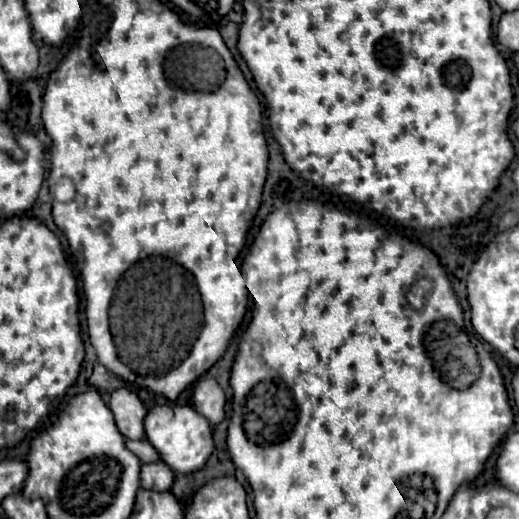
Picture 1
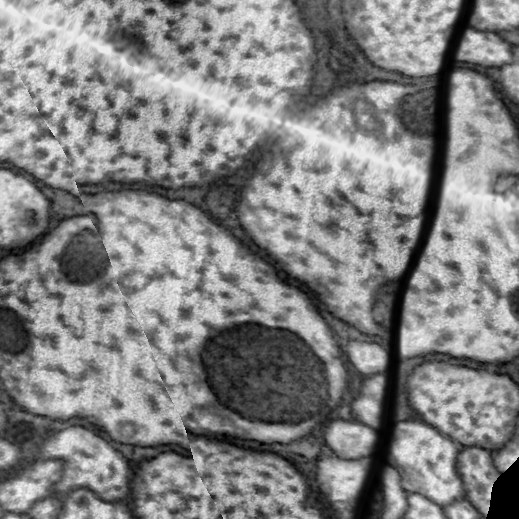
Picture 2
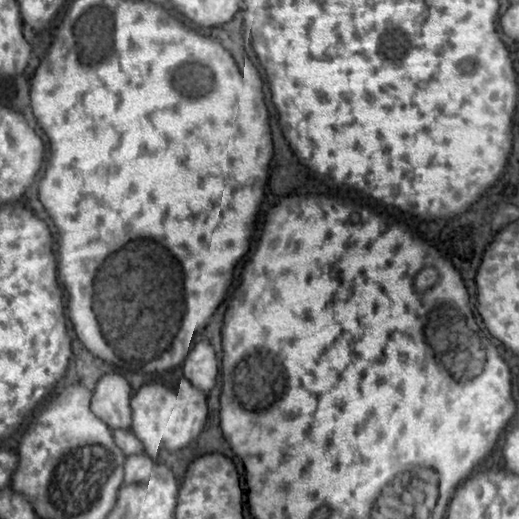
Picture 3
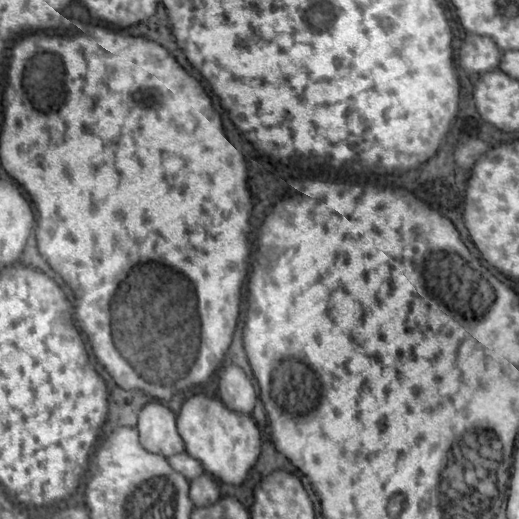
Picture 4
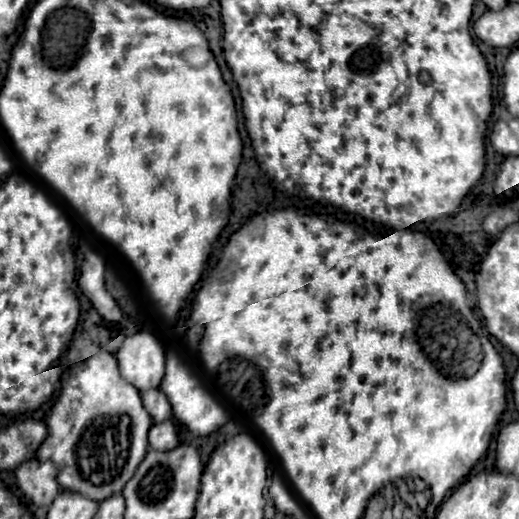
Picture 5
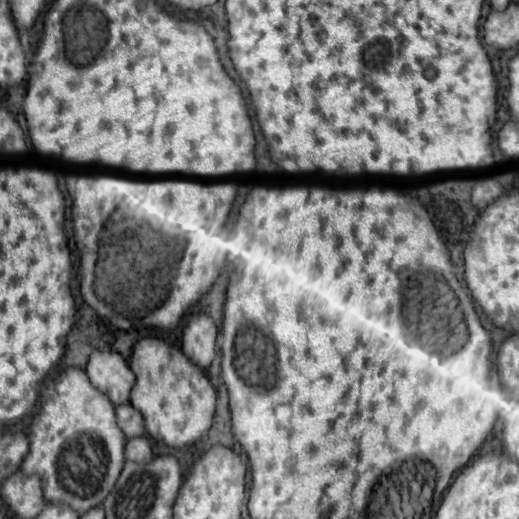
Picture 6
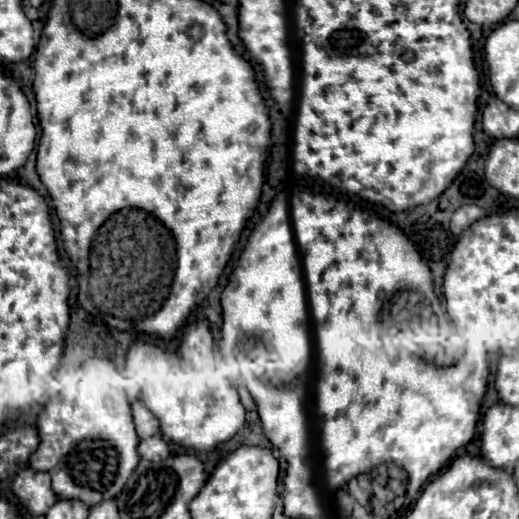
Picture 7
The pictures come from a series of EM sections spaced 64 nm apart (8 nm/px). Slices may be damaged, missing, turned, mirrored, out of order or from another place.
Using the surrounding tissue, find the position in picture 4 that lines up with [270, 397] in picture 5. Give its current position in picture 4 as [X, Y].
[319, 384]

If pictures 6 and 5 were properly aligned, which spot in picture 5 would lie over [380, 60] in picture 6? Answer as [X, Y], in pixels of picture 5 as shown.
[367, 61]

